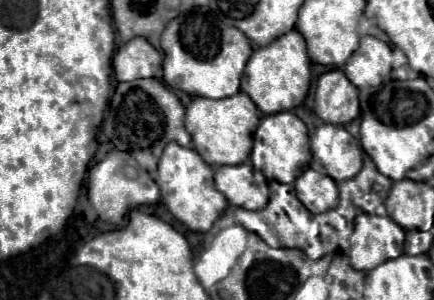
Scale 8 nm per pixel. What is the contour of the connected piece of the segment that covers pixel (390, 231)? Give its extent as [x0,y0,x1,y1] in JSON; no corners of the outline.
[351,214,405,270]

